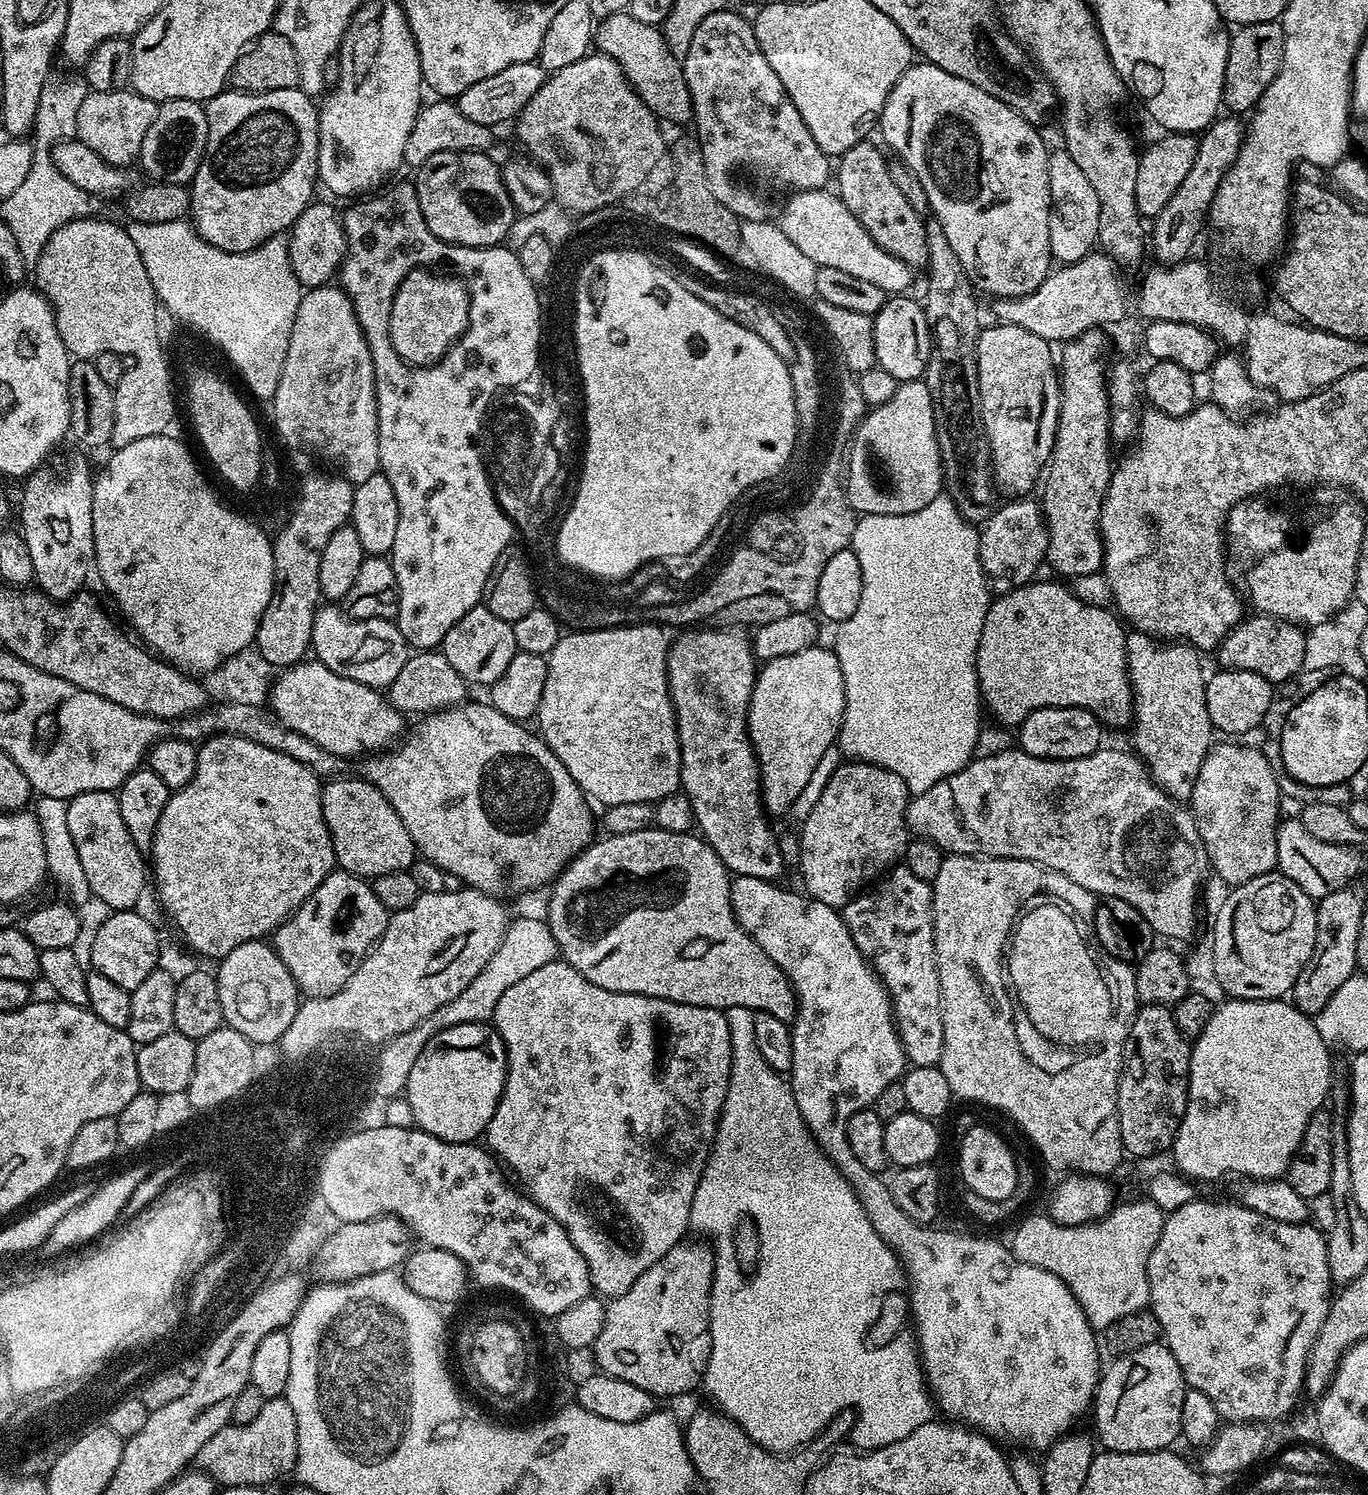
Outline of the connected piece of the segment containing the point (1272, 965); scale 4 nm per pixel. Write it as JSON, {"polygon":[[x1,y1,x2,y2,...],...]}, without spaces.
{"polygon":[[1279,870,1250,878,1229,892,1212,924,1212,972,1223,995,1233,1000,1287,997,1314,950,1317,901]]}

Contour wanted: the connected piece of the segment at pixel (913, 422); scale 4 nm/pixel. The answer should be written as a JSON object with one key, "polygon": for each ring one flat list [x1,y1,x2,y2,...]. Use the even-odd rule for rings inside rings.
{"polygon":[[923,379,897,383,894,398,882,406,868,410,852,435,848,449,847,497,853,512,870,514,914,514,922,506,930,506,934,498,942,495,944,471,938,450,934,426,934,402]]}

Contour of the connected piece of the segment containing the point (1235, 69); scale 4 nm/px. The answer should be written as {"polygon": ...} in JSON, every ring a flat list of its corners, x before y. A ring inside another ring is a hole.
{"polygon":[[1267,20,1266,22,1239,25,1231,33,1228,41,1223,107,1228,108,1227,111,1232,114,1251,113,1256,103,1262,98,1266,86,1270,86,1270,82,1274,82,1274,78,1282,66,1283,53,1283,23]]}

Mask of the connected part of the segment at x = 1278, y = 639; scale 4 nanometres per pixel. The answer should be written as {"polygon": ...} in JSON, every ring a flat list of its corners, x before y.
{"polygon":[[1252,614,1241,619,1236,627,1226,634,1226,638,1215,649,1214,656,1221,669,1246,670,1266,678,1268,683,1279,686,1283,680,1301,674,1304,667,1303,655,1306,654,1305,629,1289,620,1280,620,1277,616]]}

